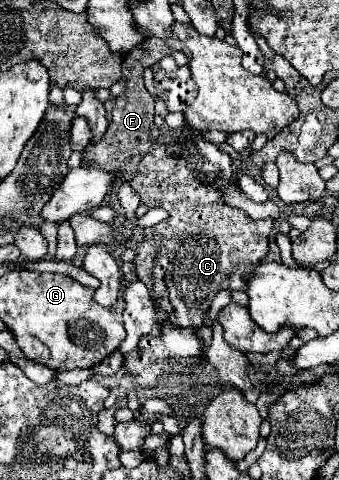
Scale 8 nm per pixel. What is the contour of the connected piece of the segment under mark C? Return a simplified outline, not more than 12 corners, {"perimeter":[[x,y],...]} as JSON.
{"perimeter":[[160,143],[130,185],[168,211],[136,247],[154,249],[174,325],[200,329],[216,293],[246,289],[274,219],[226,207]]}

